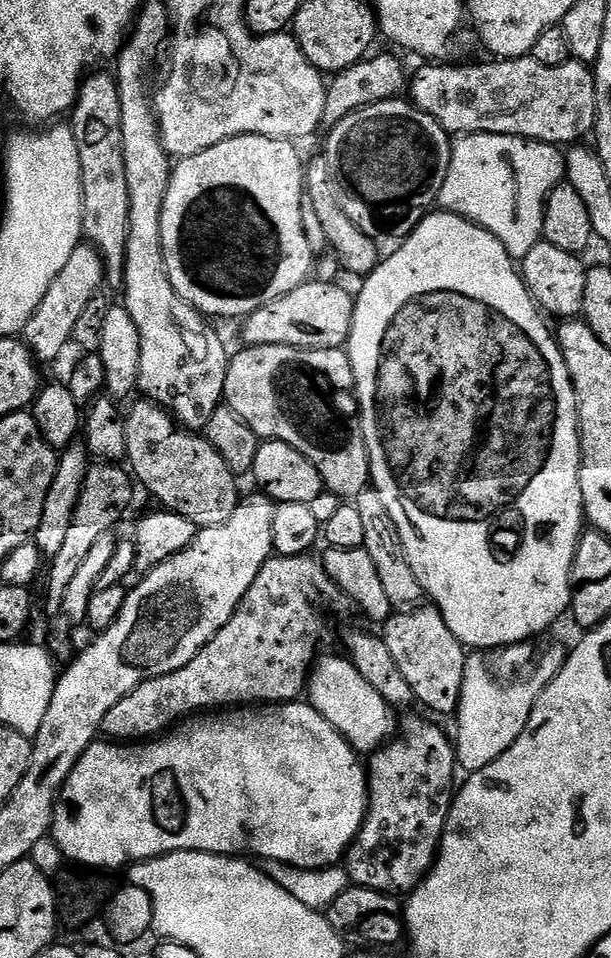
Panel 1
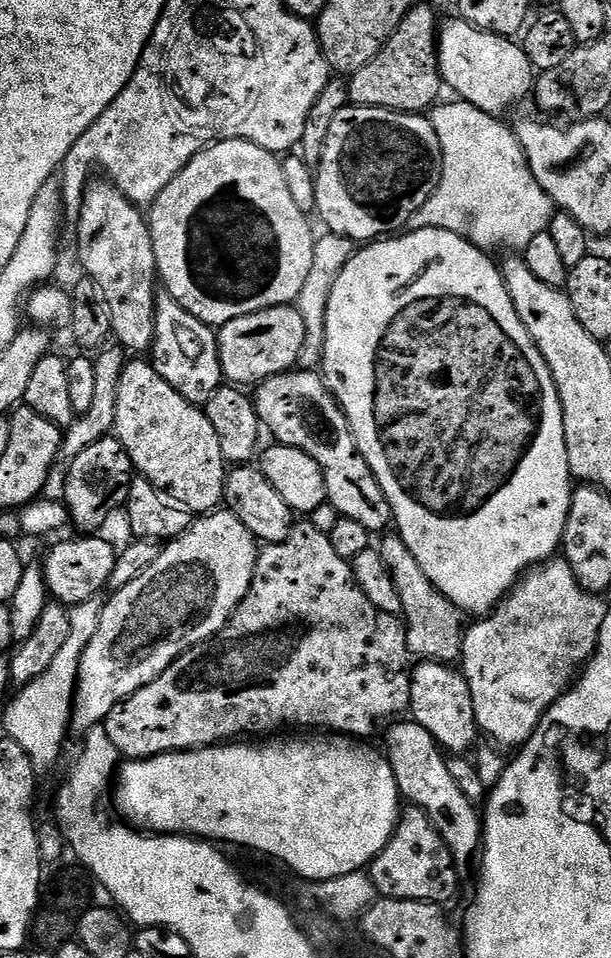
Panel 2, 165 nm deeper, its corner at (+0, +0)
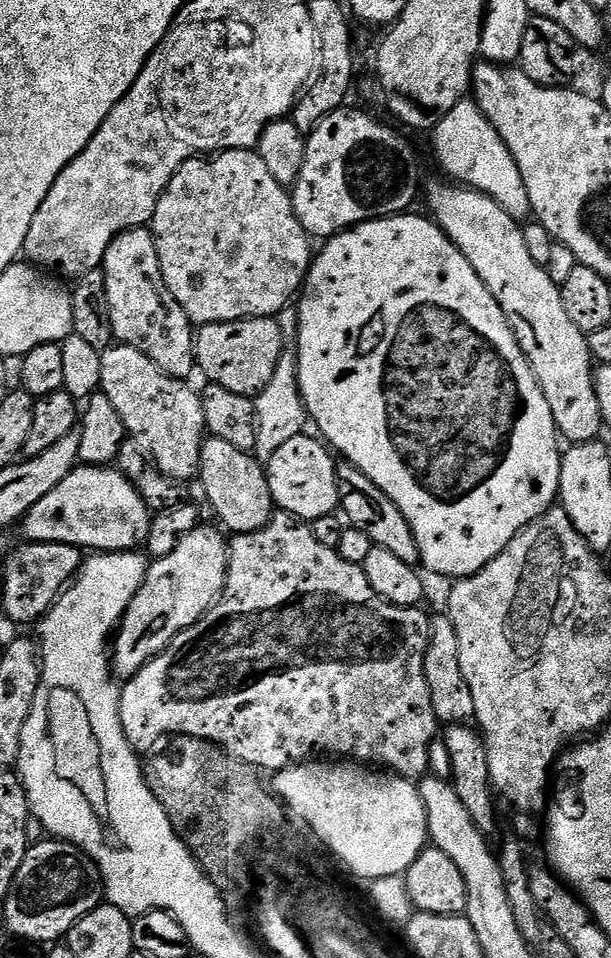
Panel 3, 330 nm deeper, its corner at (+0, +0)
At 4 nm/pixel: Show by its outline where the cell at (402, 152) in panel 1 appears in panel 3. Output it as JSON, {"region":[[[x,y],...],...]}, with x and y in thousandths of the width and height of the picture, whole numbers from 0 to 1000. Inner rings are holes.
{"region":[[[576,111],[555,113],[550,117],[542,117],[534,123],[527,123],[527,127],[520,127],[520,132],[501,142],[501,169],[494,169],[494,182],[488,182],[484,191],[475,197],[478,206],[478,214],[481,215],[481,223],[488,228],[488,232],[504,241],[506,247],[530,246],[529,248],[542,248],[555,246],[560,242],[568,242],[571,238],[584,238],[589,234],[597,234],[607,230],[628,230],[633,225],[653,225],[666,222],[668,217],[681,209],[681,204],[691,200],[691,192],[687,196],[687,167],[681,164],[678,156],[668,151],[668,146],[661,142],[653,142],[642,134],[633,134],[628,129],[620,129],[609,121],[601,121],[596,117],[581,117]]]}

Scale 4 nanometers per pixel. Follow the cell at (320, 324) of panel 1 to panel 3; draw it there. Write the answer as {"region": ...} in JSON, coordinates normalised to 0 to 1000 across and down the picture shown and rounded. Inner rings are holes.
{"region":[[[412,330],[406,334],[378,334],[332,339],[318,351],[321,384],[334,387],[334,397],[370,403],[383,411],[421,414],[448,392],[463,367],[462,346],[444,330]]]}

